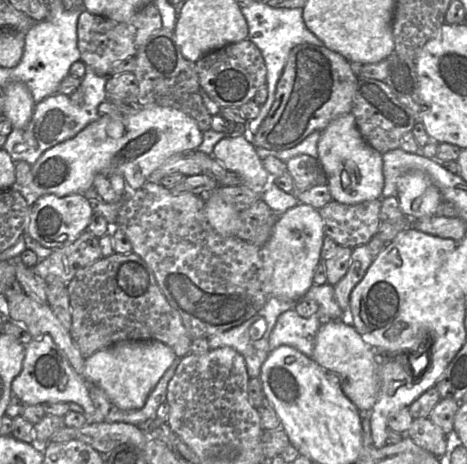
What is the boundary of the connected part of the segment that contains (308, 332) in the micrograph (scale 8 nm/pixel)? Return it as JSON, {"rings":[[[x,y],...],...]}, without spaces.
{"rings":[[[294,309],[285,311],[278,317],[270,334],[269,349],[272,351],[281,345],[287,345],[311,358],[321,325],[316,314],[303,318]]]}

